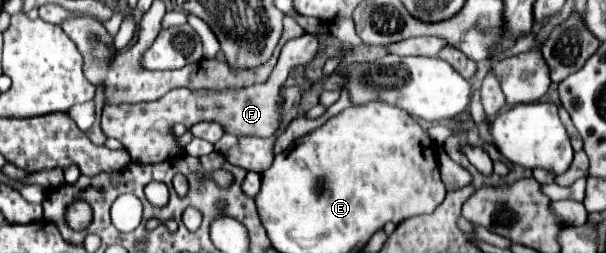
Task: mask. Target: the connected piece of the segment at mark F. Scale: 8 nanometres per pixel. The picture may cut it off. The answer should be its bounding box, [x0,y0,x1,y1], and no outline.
[101,33,319,163]

